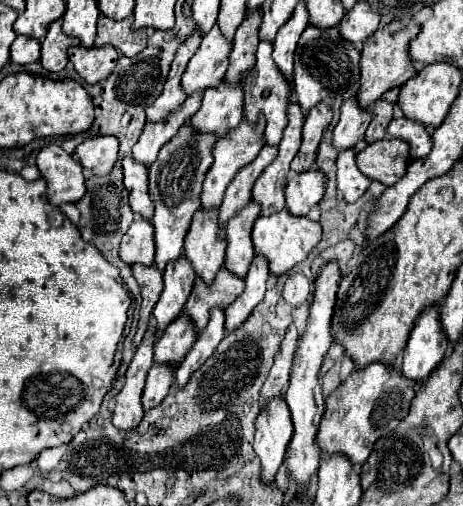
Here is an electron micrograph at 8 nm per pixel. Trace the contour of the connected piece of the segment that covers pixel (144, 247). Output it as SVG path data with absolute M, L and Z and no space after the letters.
M135 219L121 239L119 257L127 265L141 263L149 267L151 255L155 255L155 243L151 243L151 223L147 223L147 219Z

